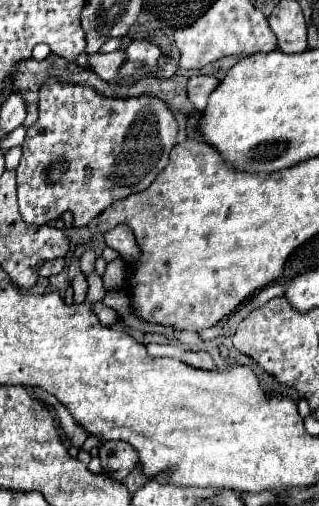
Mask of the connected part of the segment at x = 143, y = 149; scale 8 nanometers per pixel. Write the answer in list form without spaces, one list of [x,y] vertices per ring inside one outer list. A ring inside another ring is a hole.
[[[47,81],[39,95],[39,119],[27,131],[23,157],[17,167],[18,204],[23,221],[48,224],[65,211],[73,211],[75,223],[91,221],[113,201],[145,191],[165,169],[175,139],[175,117],[157,97],[107,99],[91,87]],[[57,155],[67,159],[69,169],[59,183],[49,183],[47,187],[45,169]],[[31,173],[35,173],[35,183],[31,183],[31,177],[23,179]],[[91,185],[95,185],[95,199]]]

